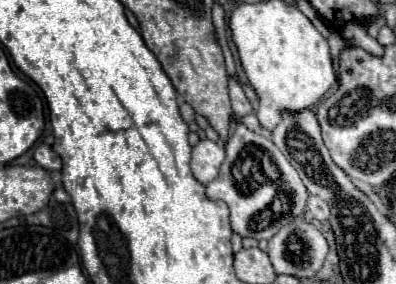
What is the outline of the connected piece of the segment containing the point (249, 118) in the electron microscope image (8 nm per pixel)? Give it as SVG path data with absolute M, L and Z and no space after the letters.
M250 113L250 115L246 115L246 117L240 117L240 119L232 115L232 123L244 123L248 129L252 129L252 131L256 131L256 133L262 133L262 135L270 137L270 133L258 125L258 119L256 119L254 113Z

